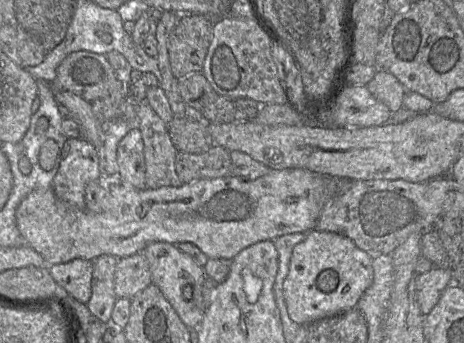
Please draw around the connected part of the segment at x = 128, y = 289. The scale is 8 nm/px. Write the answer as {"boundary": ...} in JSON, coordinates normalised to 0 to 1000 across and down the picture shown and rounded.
{"boundary":[[[304,735],[252,755],[248,857],[252,869],[284,872],[328,825],[319,761]]]}

